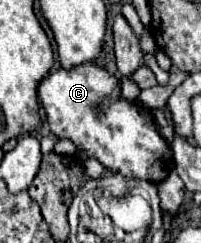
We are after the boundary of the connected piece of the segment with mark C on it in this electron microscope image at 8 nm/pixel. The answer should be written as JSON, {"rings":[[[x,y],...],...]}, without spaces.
{"rings":[[[95,63],[79,65],[75,69],[57,69],[55,73],[49,73],[37,89],[39,101],[45,107],[47,121],[51,131],[59,139],[73,141],[79,149],[87,151],[89,157],[95,157],[101,161],[107,169],[115,173],[123,173],[127,177],[151,177],[151,181],[163,181],[173,169],[171,169],[171,147],[167,141],[159,135],[153,117],[147,109],[137,107],[135,103],[121,101],[119,99],[119,81],[111,77],[103,67]]]}

